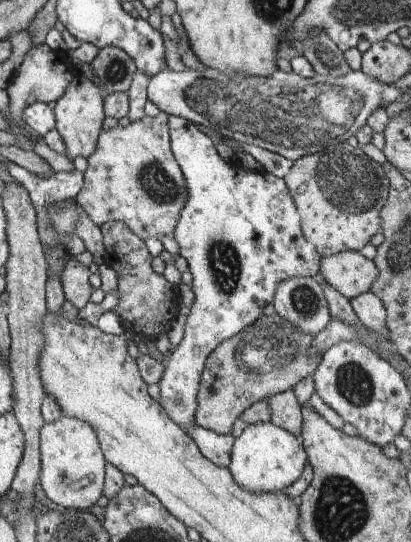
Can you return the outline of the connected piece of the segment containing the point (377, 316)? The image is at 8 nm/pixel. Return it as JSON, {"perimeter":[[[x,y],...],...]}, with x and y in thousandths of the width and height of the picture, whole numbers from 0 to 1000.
{"perimeter":[[[893,537],[852,554],[871,592],[903,614],[949,622],[949,609],[942,601],[942,577],[934,561],[905,541]]]}

